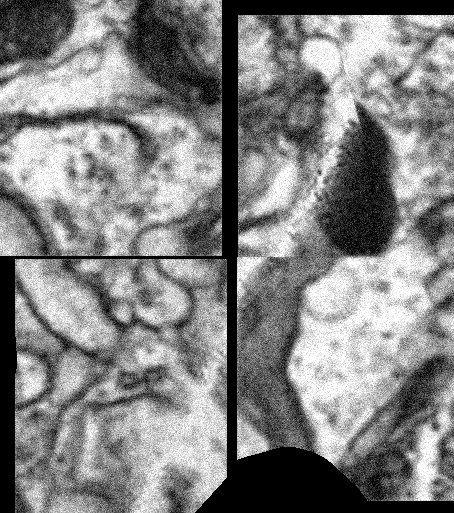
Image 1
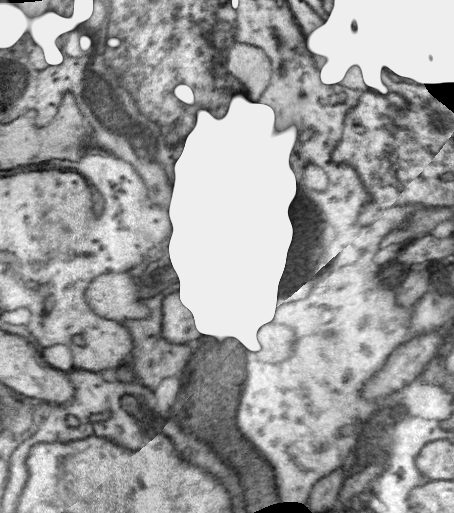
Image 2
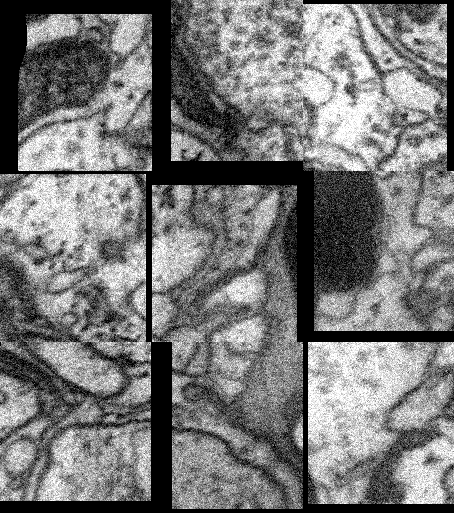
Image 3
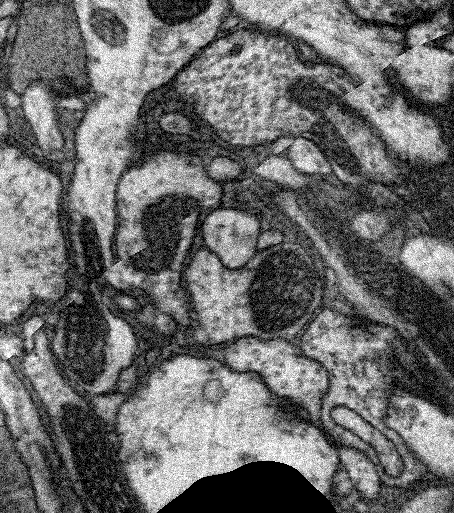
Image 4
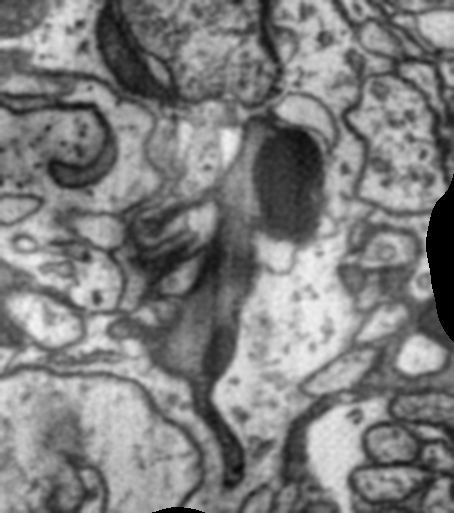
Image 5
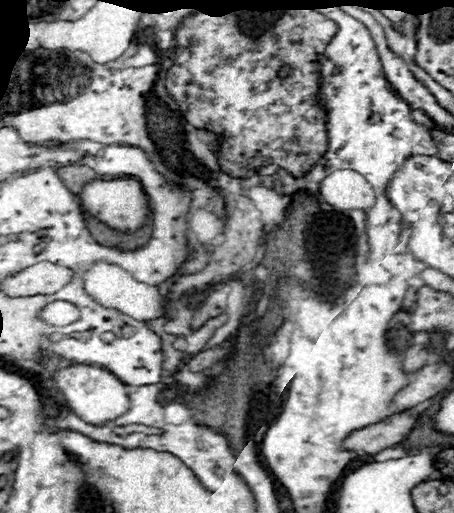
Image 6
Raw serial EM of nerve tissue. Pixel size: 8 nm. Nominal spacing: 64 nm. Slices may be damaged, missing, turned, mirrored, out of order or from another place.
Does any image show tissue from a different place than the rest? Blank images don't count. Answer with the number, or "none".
4

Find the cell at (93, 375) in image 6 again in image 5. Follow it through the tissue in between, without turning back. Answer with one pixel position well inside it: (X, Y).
(52, 324)

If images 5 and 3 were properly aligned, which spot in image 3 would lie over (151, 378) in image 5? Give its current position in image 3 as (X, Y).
(229, 427)

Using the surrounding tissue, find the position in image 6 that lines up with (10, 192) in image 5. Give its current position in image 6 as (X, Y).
(54, 260)

